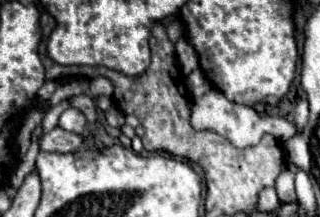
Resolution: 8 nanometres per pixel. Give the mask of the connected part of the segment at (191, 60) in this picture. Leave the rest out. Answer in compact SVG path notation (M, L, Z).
M185 37L177 39L175 45L177 45L177 57L179 57L179 63L181 63L183 75L189 75L191 71L195 71L199 67L199 55Z

